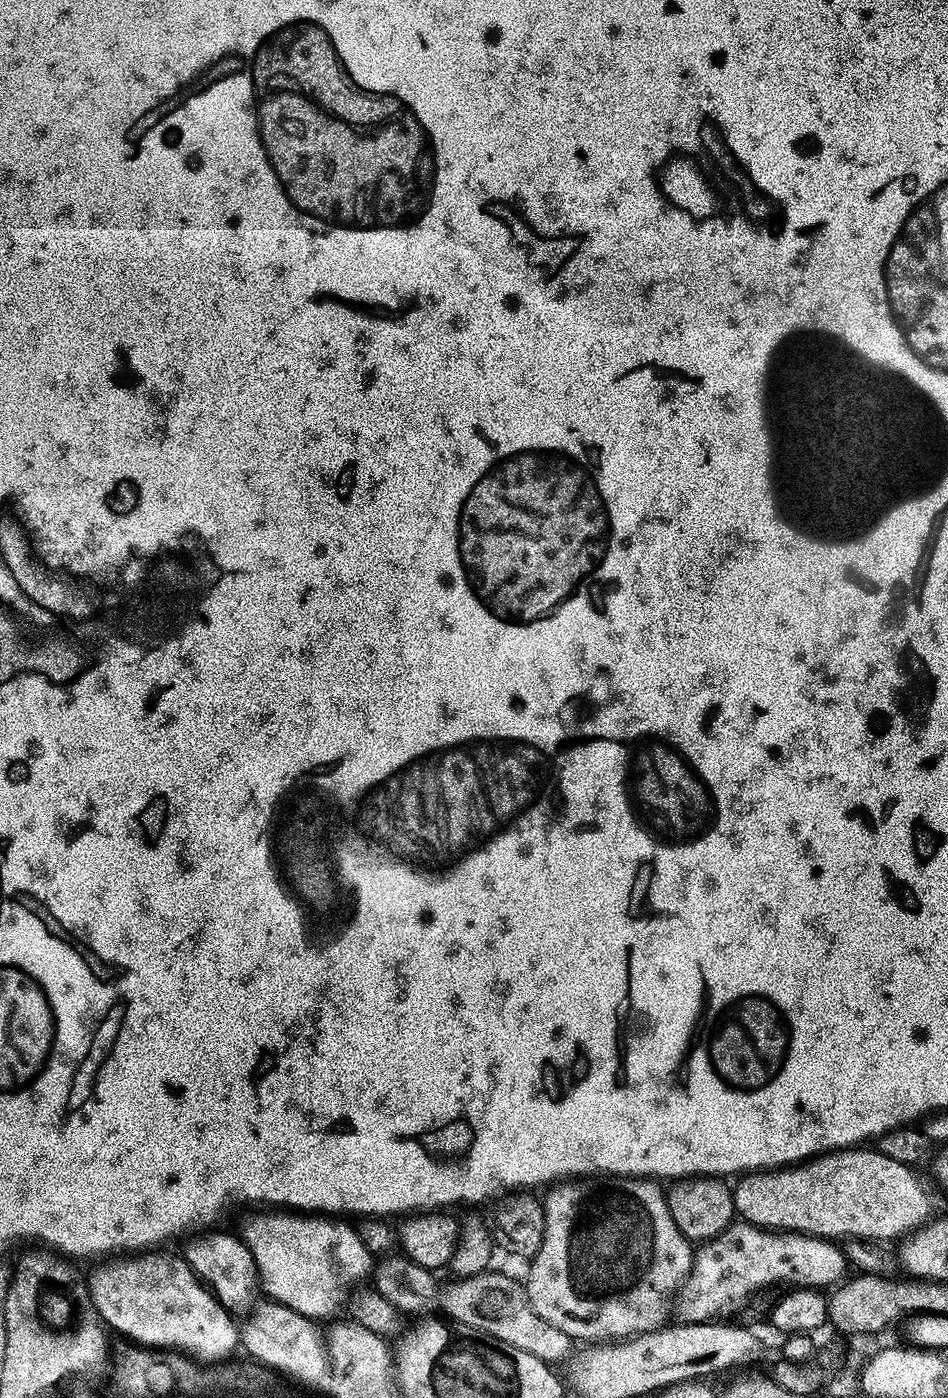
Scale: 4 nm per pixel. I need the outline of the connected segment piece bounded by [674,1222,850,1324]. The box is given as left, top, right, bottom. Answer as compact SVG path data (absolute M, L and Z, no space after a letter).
M733 1222L724 1232L712 1240L705 1240L695 1249L692 1272L678 1293L674 1316L686 1324L728 1318L763 1288L792 1284L788 1286L793 1289L828 1290L845 1279L844 1271L849 1268L843 1247L833 1241L803 1236L800 1232L773 1232L753 1224Z

